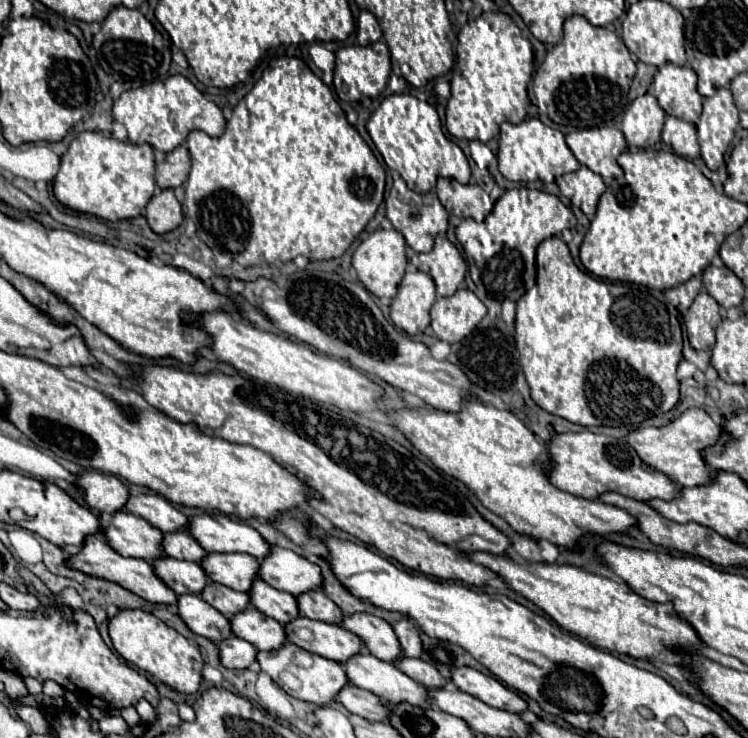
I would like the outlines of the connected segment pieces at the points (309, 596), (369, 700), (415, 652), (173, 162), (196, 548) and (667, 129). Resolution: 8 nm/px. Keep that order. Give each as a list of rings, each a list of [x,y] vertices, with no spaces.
[[[309,590],[305,594],[299,594],[297,608],[301,616],[329,624],[339,624],[343,618],[343,612],[325,594],[321,594],[321,590]]]
[[[347,684],[339,690],[337,694],[339,702],[351,712],[351,714],[357,714],[361,718],[367,718],[367,720],[375,720],[375,722],[385,722],[391,708],[385,700],[377,698],[375,694],[371,694],[369,690],[361,690],[353,684]]]
[[[399,620],[393,624],[393,632],[397,634],[399,646],[403,650],[403,656],[407,658],[419,658],[421,656],[421,638],[419,638],[419,628],[415,626],[413,620]]]
[[[181,144],[175,150],[167,152],[165,160],[157,164],[155,182],[161,190],[183,186],[183,182],[189,176],[189,170],[191,170],[191,156],[187,144]]]
[[[177,532],[177,534],[163,534],[161,548],[167,556],[177,558],[177,560],[191,560],[191,562],[201,562],[201,558],[207,554],[187,532]]]
[[[667,116],[664,122],[662,142],[673,148],[675,154],[683,158],[697,158],[699,156],[699,144],[697,144],[697,130],[693,124],[679,120],[675,116]]]

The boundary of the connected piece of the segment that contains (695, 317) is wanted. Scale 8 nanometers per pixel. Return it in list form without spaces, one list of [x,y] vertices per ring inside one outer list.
[[[707,292],[697,294],[685,318],[687,338],[695,350],[707,350],[715,344],[715,328],[719,326],[719,304]]]

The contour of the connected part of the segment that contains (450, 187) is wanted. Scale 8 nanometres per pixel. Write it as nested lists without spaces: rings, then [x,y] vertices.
[[[451,178],[437,180],[437,196],[449,214],[455,214],[461,218],[473,218],[475,222],[483,222],[483,218],[486,218],[494,206],[494,201],[489,194],[477,184],[459,184],[457,180],[451,180]]]

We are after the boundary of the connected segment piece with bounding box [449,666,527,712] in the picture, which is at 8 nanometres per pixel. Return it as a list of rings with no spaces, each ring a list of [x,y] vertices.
[[[461,666],[461,668],[451,670],[449,680],[461,692],[467,692],[467,694],[479,698],[481,702],[485,702],[493,708],[499,708],[505,712],[525,712],[527,710],[527,702],[523,698],[519,698],[513,690],[503,686],[493,676],[487,676],[487,674],[473,670],[469,666]]]

